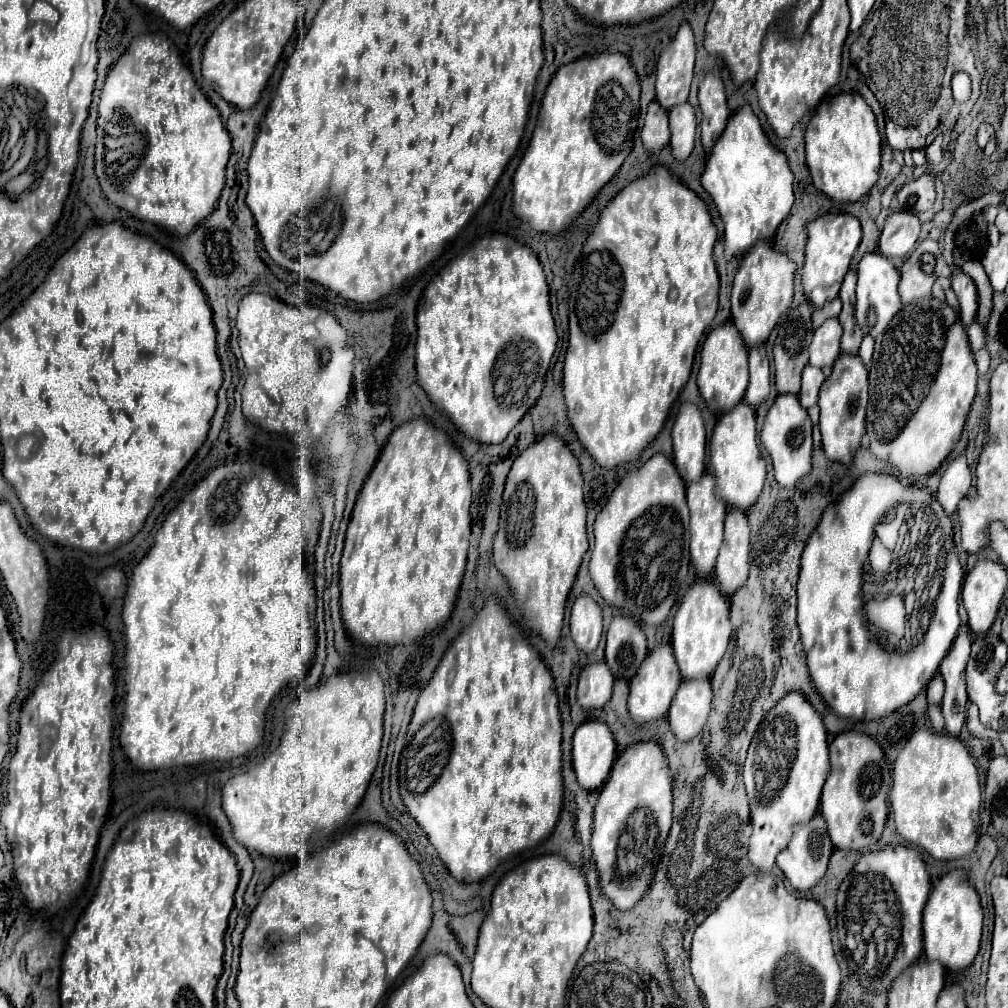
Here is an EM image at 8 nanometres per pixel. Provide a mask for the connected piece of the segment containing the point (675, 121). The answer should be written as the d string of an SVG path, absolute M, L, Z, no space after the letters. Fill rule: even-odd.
M678 104L668 110L670 114L670 146L676 160L686 160L694 148L696 136L696 114L694 108L686 104Z

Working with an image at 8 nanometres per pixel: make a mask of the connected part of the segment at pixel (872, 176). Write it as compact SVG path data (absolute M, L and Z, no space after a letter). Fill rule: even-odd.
M856 92L822 100L806 126L806 164L814 186L836 202L862 200L880 174L880 134L872 108Z

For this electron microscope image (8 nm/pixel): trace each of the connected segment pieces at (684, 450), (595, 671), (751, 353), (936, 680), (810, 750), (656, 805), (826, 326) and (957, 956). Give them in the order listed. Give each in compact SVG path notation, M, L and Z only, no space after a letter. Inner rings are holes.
M682 402L672 426L672 444L674 444L674 464L684 482L698 480L704 472L704 454L706 454L706 432L700 410Z
M594 662L582 668L578 680L578 704L582 708L602 708L612 696L614 676L606 662Z
M762 344L752 346L748 350L748 364L750 364L750 384L744 400L746 404L756 408L760 402L768 398L770 392L770 362Z
M934 676L928 684L928 690L926 690L926 700L928 700L928 706L940 706L942 702L942 694L944 694L944 684L942 684L942 676Z
M788 692L760 722L744 764L744 786L750 800L750 822L754 826L748 846L748 858L762 874L770 874L776 854L782 852L782 848L786 848L790 840L792 826L804 824L818 810L820 790L828 776L828 770L828 734L820 714L800 692Z
M652 740L628 746L614 762L610 776L600 790L600 798L594 808L594 828L590 842L600 872L602 892L612 900L614 906L618 906L618 910L630 910L650 886L652 874L662 856L670 824L672 824L672 778L662 748Z
M836 318L826 320L814 332L814 338L812 338L810 348L808 348L808 354L810 354L808 364L818 366L818 368L832 366L840 354L840 336L842 336L840 322Z
M962 870L948 872L940 876L940 880L934 884L932 894L924 908L922 928L924 928L924 954L928 960L938 960L952 972L960 972L972 964L980 948L982 906L974 886L968 882Z

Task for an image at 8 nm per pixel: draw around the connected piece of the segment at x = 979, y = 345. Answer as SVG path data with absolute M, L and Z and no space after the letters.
M976 318L968 328L968 338L970 338L970 346L972 350L984 350L988 344L988 330L984 324L980 324L980 320Z

